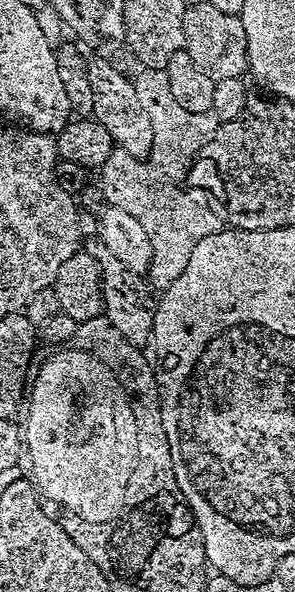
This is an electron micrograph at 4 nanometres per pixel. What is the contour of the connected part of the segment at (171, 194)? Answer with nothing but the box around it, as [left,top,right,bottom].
[100,91,220,287]

